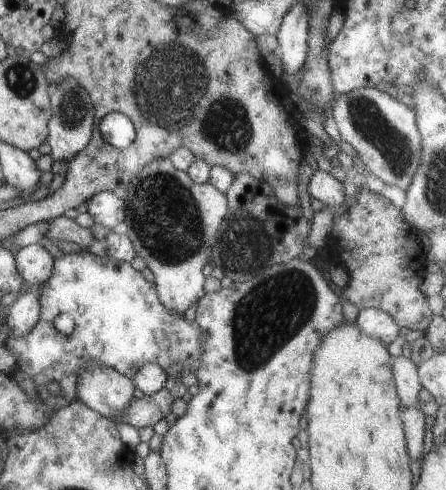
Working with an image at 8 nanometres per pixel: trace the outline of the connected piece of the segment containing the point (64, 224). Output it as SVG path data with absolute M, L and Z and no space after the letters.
M59 216L53 218L49 223L49 229L44 236L56 246L61 241L69 241L69 243L77 243L82 249L86 249L95 239L97 239L90 228L81 227L75 219Z

